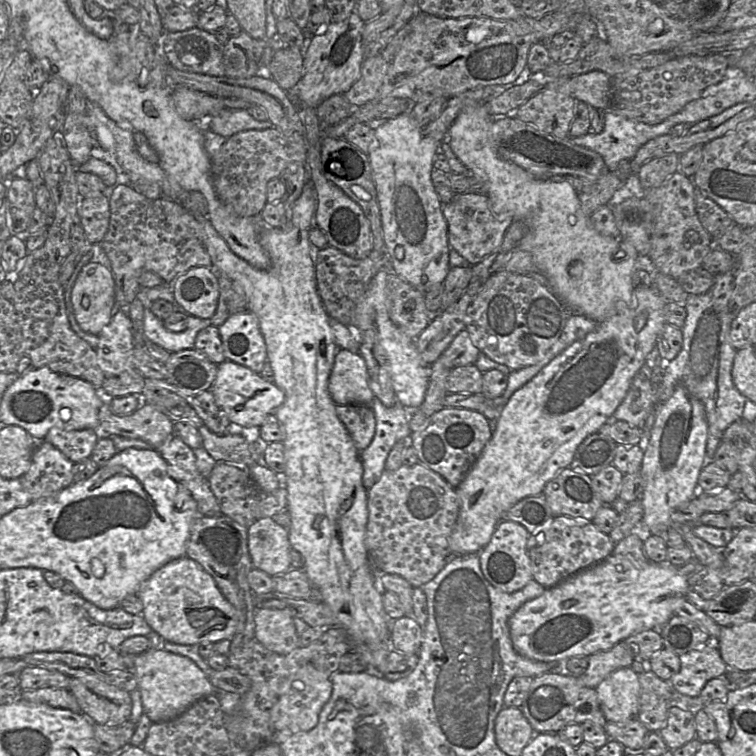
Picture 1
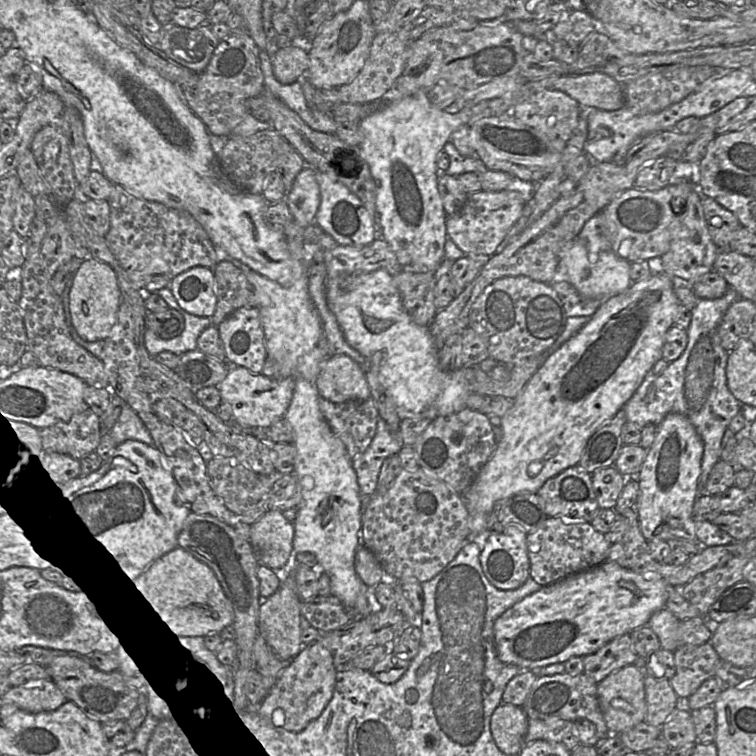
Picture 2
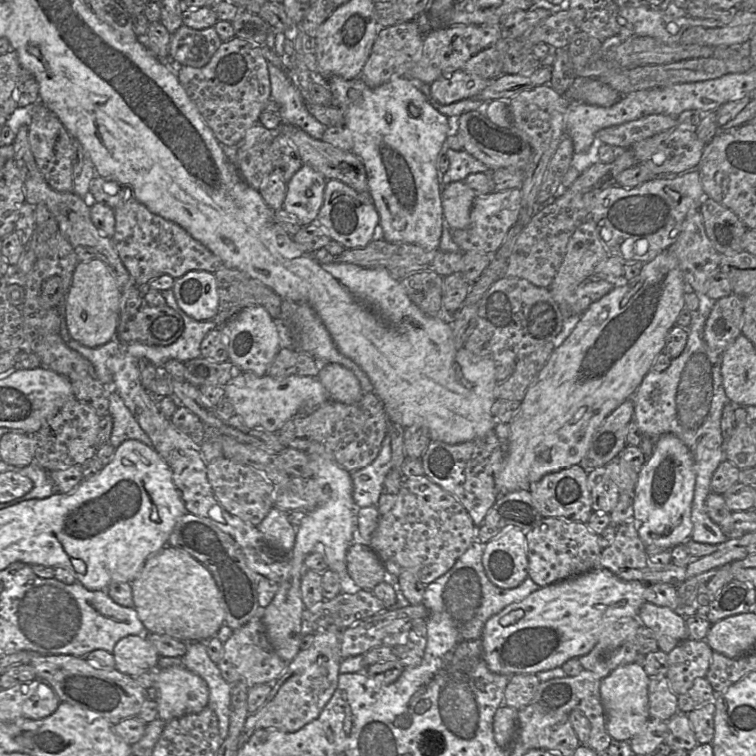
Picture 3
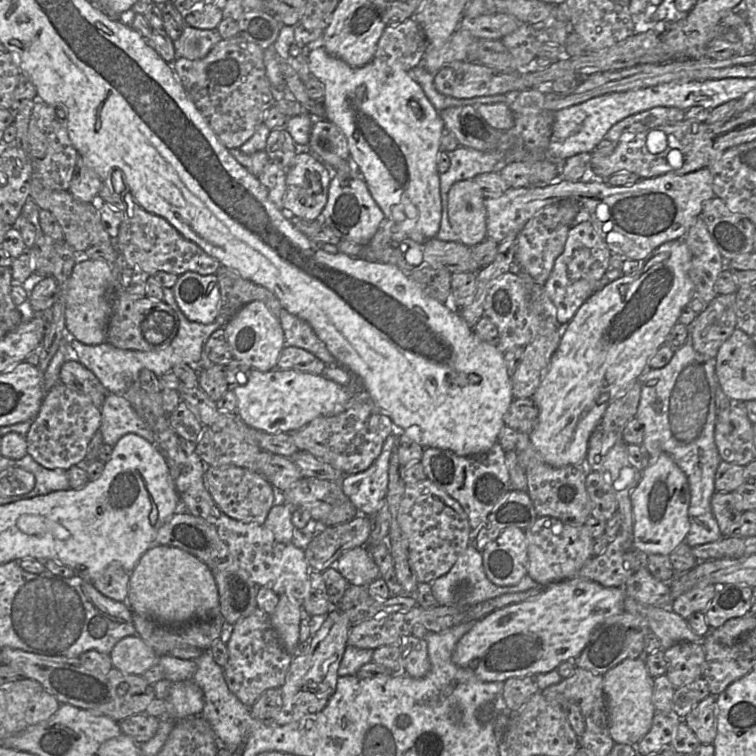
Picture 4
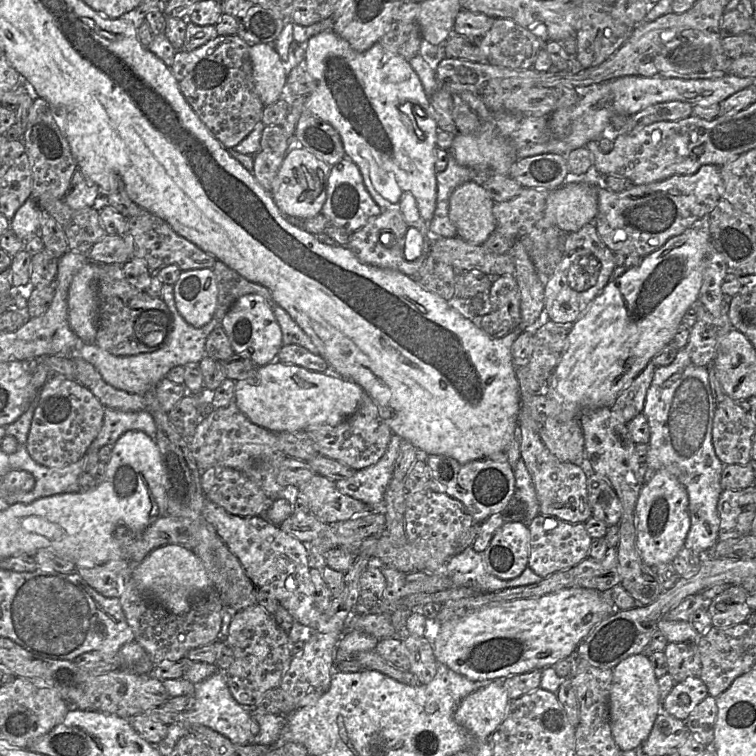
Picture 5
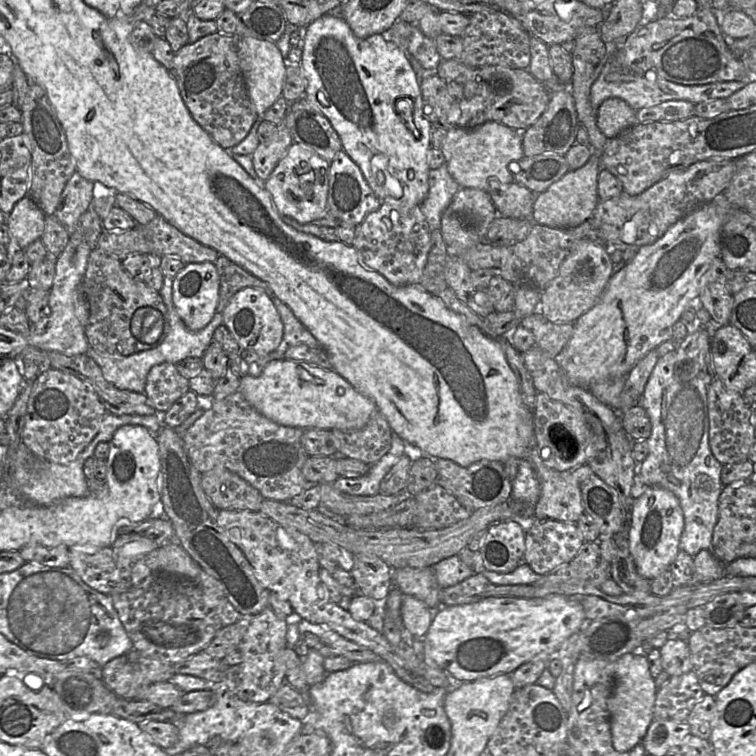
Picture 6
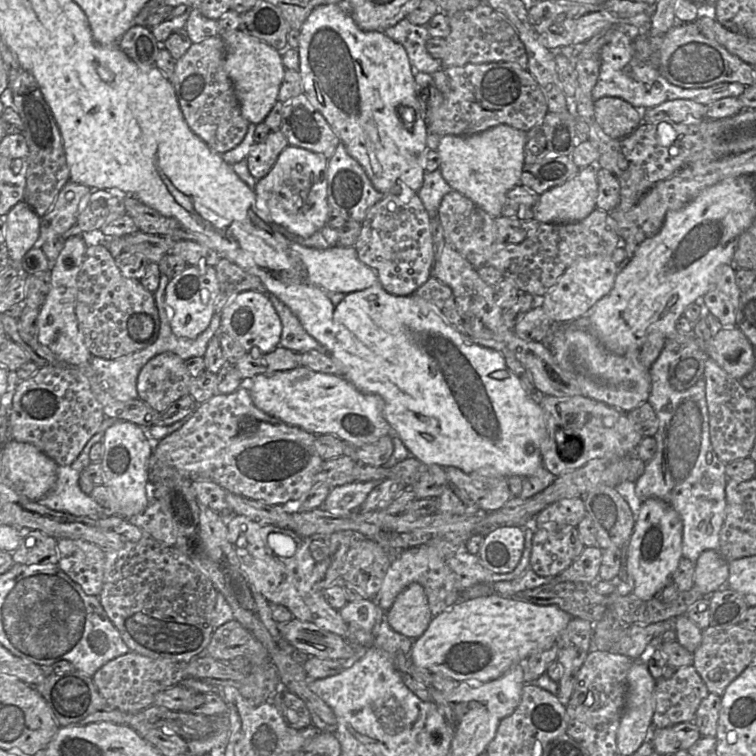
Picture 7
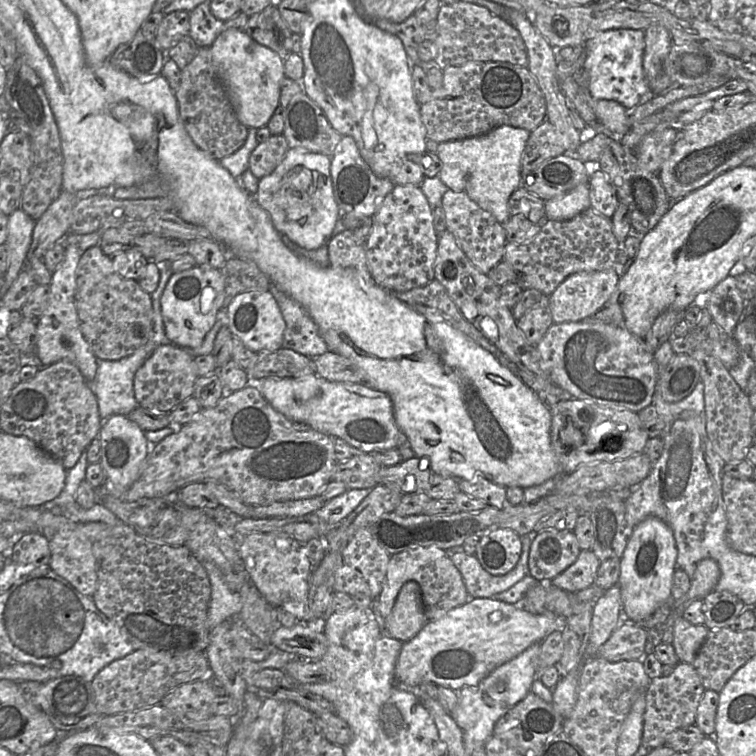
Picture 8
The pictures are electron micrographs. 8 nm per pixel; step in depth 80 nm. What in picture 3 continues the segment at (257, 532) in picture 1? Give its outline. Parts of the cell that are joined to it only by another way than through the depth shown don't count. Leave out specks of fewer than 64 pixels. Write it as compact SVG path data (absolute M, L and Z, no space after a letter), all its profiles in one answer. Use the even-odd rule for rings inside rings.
M273 507L256 526L270 550L280 555L291 552L296 538L296 527L288 520L287 511Z

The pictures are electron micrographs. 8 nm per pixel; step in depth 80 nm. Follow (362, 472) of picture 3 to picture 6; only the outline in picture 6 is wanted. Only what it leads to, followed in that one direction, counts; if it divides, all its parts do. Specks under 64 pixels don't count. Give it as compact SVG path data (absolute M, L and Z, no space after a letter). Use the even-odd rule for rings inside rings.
M392 433L390 450L379 461L369 466L365 475L355 479L339 477L332 485L340 492L349 495L377 495L382 479L404 454L406 454L406 443Z

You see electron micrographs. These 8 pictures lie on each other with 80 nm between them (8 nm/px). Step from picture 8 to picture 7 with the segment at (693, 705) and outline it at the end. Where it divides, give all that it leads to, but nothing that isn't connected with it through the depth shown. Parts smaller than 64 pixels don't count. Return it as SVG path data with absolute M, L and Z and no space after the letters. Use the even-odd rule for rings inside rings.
M693 665L679 667L669 679L656 681L654 728L694 722L701 702L709 690Z

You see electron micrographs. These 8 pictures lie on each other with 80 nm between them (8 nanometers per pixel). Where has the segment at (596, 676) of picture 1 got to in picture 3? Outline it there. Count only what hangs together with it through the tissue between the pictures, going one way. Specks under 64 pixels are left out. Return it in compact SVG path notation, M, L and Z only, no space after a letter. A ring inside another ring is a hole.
M631 618L608 628L594 648L579 658L582 667L603 679L616 668L635 662L640 626L638 618Z

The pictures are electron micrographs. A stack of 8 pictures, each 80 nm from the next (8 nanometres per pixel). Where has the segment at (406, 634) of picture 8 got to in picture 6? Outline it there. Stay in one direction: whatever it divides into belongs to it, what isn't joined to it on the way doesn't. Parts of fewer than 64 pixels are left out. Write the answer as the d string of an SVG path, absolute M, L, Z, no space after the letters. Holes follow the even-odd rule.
M402 596L402 622L409 635L414 638L423 638L425 636L436 611L430 609L423 601L414 596Z

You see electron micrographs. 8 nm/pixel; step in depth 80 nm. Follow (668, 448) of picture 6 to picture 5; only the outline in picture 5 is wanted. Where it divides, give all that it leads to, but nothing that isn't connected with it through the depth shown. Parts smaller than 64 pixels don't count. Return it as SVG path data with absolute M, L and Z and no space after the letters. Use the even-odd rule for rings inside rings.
M686 347L677 352L671 364L656 367L642 411L650 428L644 466L648 466L654 472L668 471L686 488L691 526L684 547L697 553L704 553L718 542L718 502L723 491L721 475L725 465L717 457L713 445L715 409L716 399L707 366L694 365Z

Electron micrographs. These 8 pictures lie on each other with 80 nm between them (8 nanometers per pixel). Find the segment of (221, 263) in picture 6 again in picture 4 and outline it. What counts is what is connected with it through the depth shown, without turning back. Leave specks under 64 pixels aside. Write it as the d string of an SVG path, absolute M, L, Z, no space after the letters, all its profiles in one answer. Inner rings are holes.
M223 265L218 268L216 277L220 301L215 324L225 326L243 306L252 301L262 301L278 318L282 306L277 297L267 288L244 279Z

